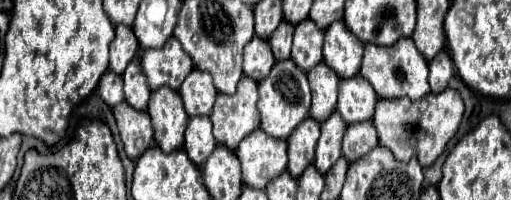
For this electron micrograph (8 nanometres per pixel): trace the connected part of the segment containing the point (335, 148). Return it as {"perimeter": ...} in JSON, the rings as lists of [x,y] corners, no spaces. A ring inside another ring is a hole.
{"perimeter":[[[334,111],[324,123],[322,123],[322,137],[316,147],[316,169],[326,175],[328,169],[336,163],[336,159],[342,155],[342,137],[346,133],[346,123],[340,119],[340,113]]]}

